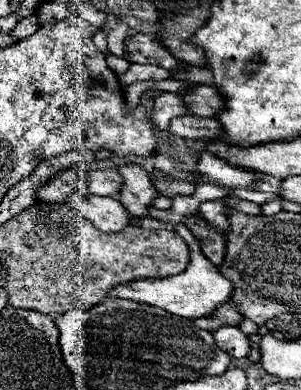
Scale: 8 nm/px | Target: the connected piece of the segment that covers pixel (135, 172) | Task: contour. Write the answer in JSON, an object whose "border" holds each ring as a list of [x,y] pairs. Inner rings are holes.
{"border":[[[122,165],[116,167],[122,177],[122,187],[118,201],[128,209],[132,217],[146,217],[150,201],[156,197],[156,189],[150,183],[148,173],[140,165]]]}

